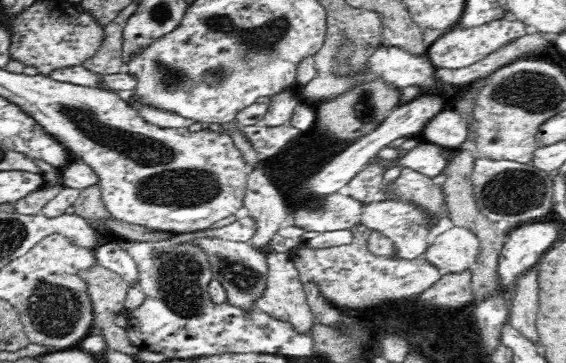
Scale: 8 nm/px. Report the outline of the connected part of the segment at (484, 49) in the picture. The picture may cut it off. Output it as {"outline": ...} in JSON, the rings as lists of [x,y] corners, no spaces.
{"outline":[[[510,16],[472,28],[455,27],[444,32],[442,36],[429,45],[426,55],[436,68],[464,68],[488,58],[490,52],[496,52],[498,48],[506,46],[508,42],[514,42],[516,38],[522,38],[522,36],[532,33],[534,33],[534,29],[530,25]]]}

